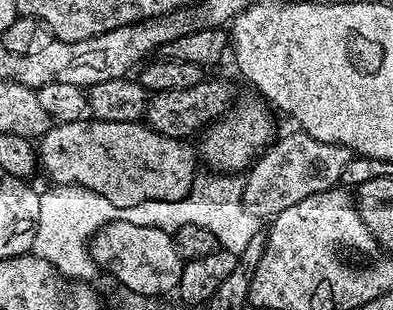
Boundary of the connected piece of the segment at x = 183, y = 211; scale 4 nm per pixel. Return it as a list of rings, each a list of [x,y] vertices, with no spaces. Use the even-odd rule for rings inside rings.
[[[232,172],[207,173],[197,177],[192,183],[192,190],[182,200],[146,200],[141,206],[130,208],[118,208],[110,204],[106,196],[98,196],[98,192],[90,192],[81,186],[49,185],[49,190],[39,191],[38,228],[32,250],[42,260],[54,264],[54,268],[58,268],[58,272],[65,278],[86,283],[91,283],[92,277],[98,273],[96,261],[92,259],[91,240],[102,227],[111,222],[140,222],[143,226],[169,232],[186,228],[186,224],[198,224],[214,232],[219,249],[229,250],[238,256],[246,252],[250,240],[261,233],[261,219],[251,214],[248,205],[244,203],[243,177]]]

